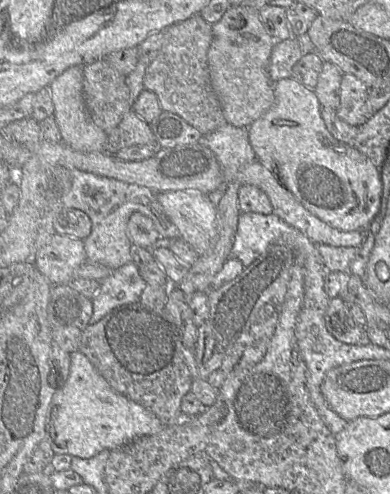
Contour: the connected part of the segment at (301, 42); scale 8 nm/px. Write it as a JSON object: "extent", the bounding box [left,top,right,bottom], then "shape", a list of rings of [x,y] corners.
{"extent":[269,34,312,82],"shape":[[[306,34],[298,37],[290,37],[275,43],[269,64],[269,74],[276,82],[279,79],[290,78],[293,66],[306,53],[312,50],[312,44]]]}

